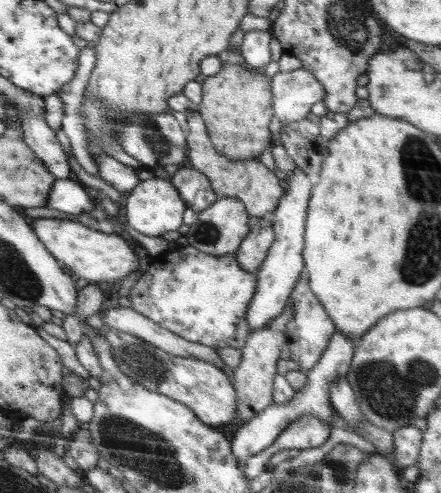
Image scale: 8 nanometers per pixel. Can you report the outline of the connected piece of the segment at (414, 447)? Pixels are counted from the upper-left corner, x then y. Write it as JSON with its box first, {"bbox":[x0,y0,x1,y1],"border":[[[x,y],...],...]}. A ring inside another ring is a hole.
{"bbox":[393,425,423,471],"border":[[[406,425],[393,432],[394,457],[393,465],[398,471],[402,471],[408,466],[417,464],[420,456],[420,447],[423,441],[423,431],[416,425]]]}

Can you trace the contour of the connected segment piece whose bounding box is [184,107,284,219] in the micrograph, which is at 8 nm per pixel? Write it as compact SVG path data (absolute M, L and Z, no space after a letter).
M195 107L184 111L188 116L187 143L187 165L198 170L203 176L208 178L211 188L217 198L236 197L244 203L244 208L248 211L250 218L269 218L272 211L278 207L282 195L284 195L284 184L272 171L268 170L258 159L230 159L219 154L211 144L207 128L199 116Z

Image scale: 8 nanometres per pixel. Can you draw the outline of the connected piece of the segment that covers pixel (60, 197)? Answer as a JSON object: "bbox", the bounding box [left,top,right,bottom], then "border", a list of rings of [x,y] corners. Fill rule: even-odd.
{"bbox":[46,177,94,215],"border":[[[71,177],[56,181],[46,206],[60,210],[60,212],[78,215],[92,212],[94,200],[92,200],[92,195],[86,192],[85,186]]]}

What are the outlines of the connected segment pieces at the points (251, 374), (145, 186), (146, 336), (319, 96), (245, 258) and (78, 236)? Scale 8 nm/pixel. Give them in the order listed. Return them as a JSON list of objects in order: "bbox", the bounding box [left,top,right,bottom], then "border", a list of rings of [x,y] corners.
[{"bbox":[232,298,294,422],"border":[[[289,298],[282,314],[270,320],[266,326],[254,331],[241,348],[242,360],[235,367],[234,381],[232,382],[237,393],[235,419],[240,417],[243,422],[248,422],[273,403],[273,380],[277,375],[276,365],[280,360],[282,346],[288,342],[286,324],[292,320],[292,316],[294,316],[294,309],[292,309],[292,299]]]},{"bbox":[126,178,187,236],"border":[[[150,178],[140,181],[126,198],[126,220],[128,224],[148,236],[162,236],[168,230],[177,230],[183,223],[183,214],[187,209],[176,188],[164,178]]]},{"bbox":[98,306,224,369],"border":[[[119,306],[117,308],[101,309],[98,313],[108,329],[118,329],[137,336],[176,356],[205,360],[220,369],[224,366],[224,361],[216,353],[215,347],[186,340],[182,336],[166,330],[166,328],[143,314],[132,310],[132,308]]]},{"bbox":[272,69,324,125],"border":[[[296,69],[278,71],[272,77],[273,116],[282,125],[290,125],[306,118],[310,108],[324,99],[324,86],[311,72]]]},{"bbox":[235,222,274,273],"border":[[[260,222],[258,230],[249,230],[235,253],[240,267],[248,272],[256,273],[266,259],[274,240],[272,224],[264,226],[264,222]]]},{"bbox":[30,218,140,283],"border":[[[53,218],[30,219],[32,230],[38,236],[40,243],[56,257],[61,264],[85,278],[90,283],[120,282],[120,279],[129,276],[140,268],[139,259],[133,253],[122,236],[106,234],[86,227],[79,221]]]}]

